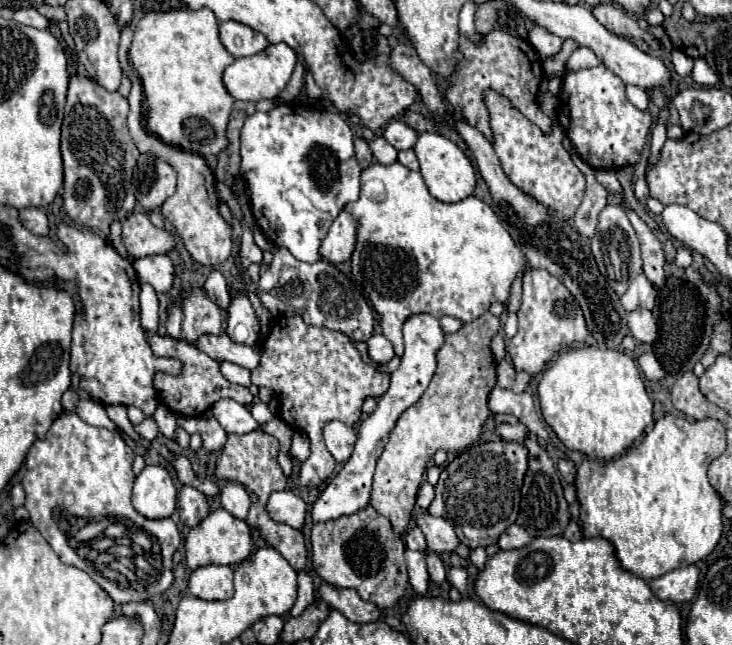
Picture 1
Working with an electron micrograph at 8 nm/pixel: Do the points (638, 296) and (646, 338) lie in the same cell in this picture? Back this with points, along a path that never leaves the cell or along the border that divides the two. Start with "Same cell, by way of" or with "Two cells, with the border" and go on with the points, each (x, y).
Two cells, with the border (628, 313), (633, 312), (633, 310), (637, 310), (637, 308), (646, 308), (647, 310), (653, 311)

